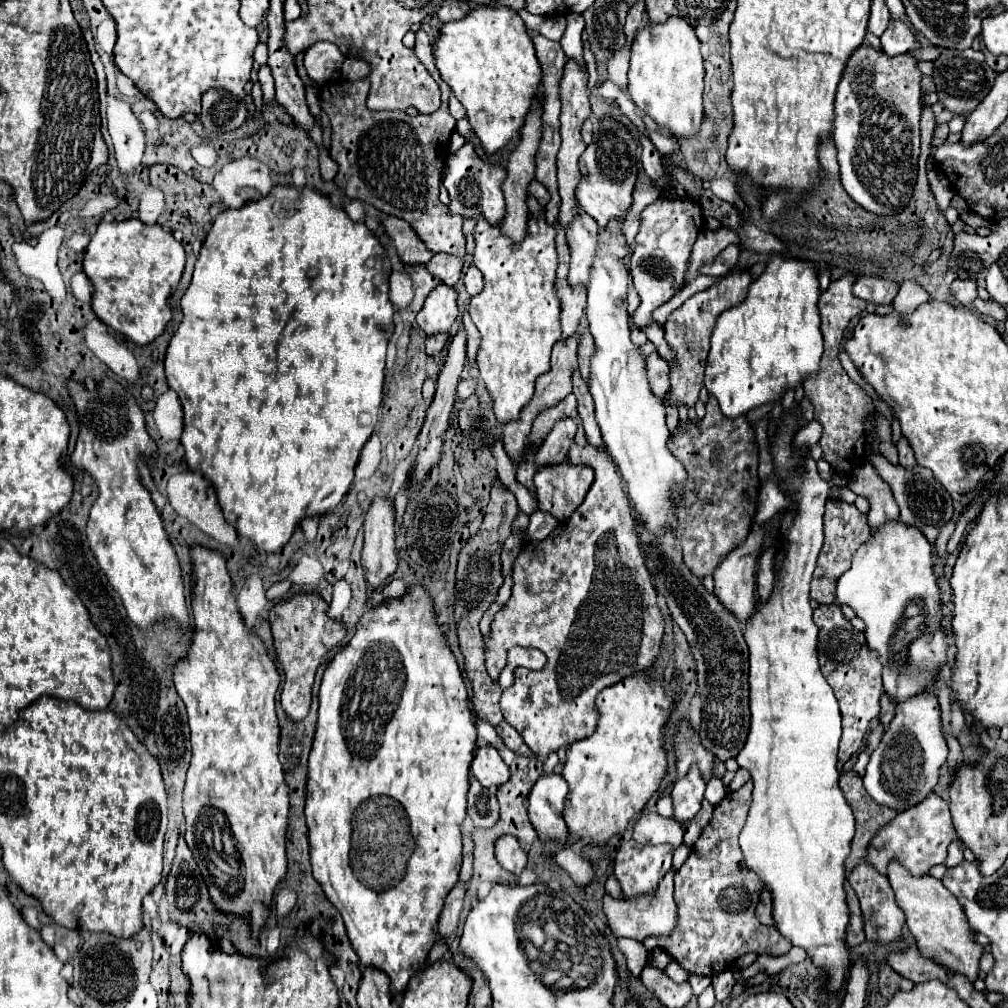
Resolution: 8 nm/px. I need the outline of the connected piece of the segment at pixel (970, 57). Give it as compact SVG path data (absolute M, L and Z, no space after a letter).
M942 49L942 55L934 61L934 71L932 71L934 83L936 83L936 93L938 101L942 103L944 109L948 109L954 115L970 115L980 101L988 95L996 73L988 67L984 53L974 51L974 49Z

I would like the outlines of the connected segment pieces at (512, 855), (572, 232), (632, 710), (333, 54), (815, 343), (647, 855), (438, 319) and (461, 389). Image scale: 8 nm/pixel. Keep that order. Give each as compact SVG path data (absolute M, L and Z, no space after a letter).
M502 835L496 839L494 843L494 851L496 851L496 859L498 863L514 873L514 875L520 875L526 867L526 851L520 847L518 839L516 837L510 837L510 835Z
M574 207L574 221L566 231L572 261L568 269L570 285L588 285L590 267L598 253L598 225L592 217L586 217Z
M650 673L626 677L626 681L620 681L618 685L612 685L610 689L604 689L598 695L598 701L596 701L600 709L598 727L594 735L582 741L576 741L574 745L568 747L568 757L562 771L562 777L570 787L566 807L562 811L570 837L574 839L590 837L594 845L602 845L610 841L614 835L624 833L630 819L634 819L648 803L648 799L658 789L666 773L666 753L662 749L662 727L668 721L676 695L678 695L678 685L674 679L672 681L652 679Z
M318 41L316 45L308 47L304 53L306 73L318 83L328 81L330 75L336 69L340 69L342 61L344 61L344 55L340 53L340 49L328 41Z
M774 257L764 273L752 281L748 289L748 297L724 311L712 333L712 349L706 363L704 385L712 397L718 399L720 409L726 417L736 419L746 411L758 409L768 403L778 403L784 393L796 389L808 377L818 377L820 359L824 353L824 341L820 333L820 315L818 315L818 275L810 263L790 259L790 257Z
M634 839L624 841L616 853L616 859L614 859L614 875L618 877L618 881L622 885L624 899L634 899L638 895L654 895L660 879L672 867L674 851L676 851L676 847L672 847L672 845L644 845L644 847L640 847L634 843Z
M442 283L426 297L424 307L416 317L416 323L428 337L432 337L436 333L448 333L456 317L458 317L456 291Z
M464 379L464 381L460 381L460 385L458 385L456 397L458 397L458 399L466 399L466 397L470 397L470 395L474 393L474 389L476 389L476 381L474 381L474 379Z

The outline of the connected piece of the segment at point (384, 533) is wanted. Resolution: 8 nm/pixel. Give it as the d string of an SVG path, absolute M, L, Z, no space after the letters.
M380 495L372 501L364 521L364 551L362 565L366 567L366 581L376 589L382 587L396 571L396 509L394 499Z

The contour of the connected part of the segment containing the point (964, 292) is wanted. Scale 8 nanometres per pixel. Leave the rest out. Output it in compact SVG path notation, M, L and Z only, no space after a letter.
M954 279L954 283L950 285L954 297L962 303L962 305L970 305L974 303L974 299L978 297L978 289L976 283L970 279Z

